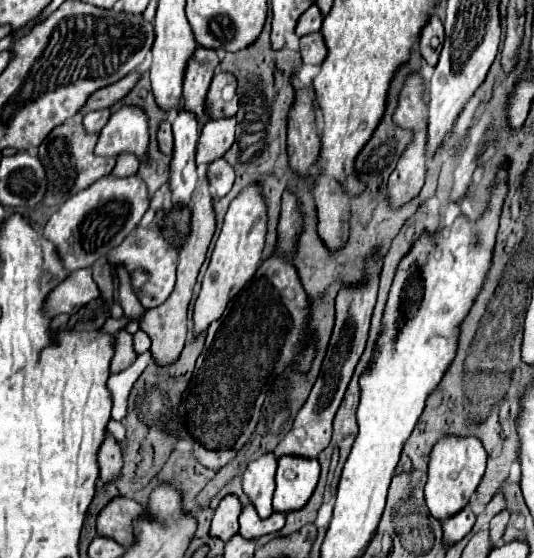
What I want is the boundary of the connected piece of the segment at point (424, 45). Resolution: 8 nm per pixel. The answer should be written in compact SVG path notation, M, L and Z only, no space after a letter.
M432 16L420 36L420 54L426 60L426 64L436 66L442 44L444 44L444 26L438 16Z

